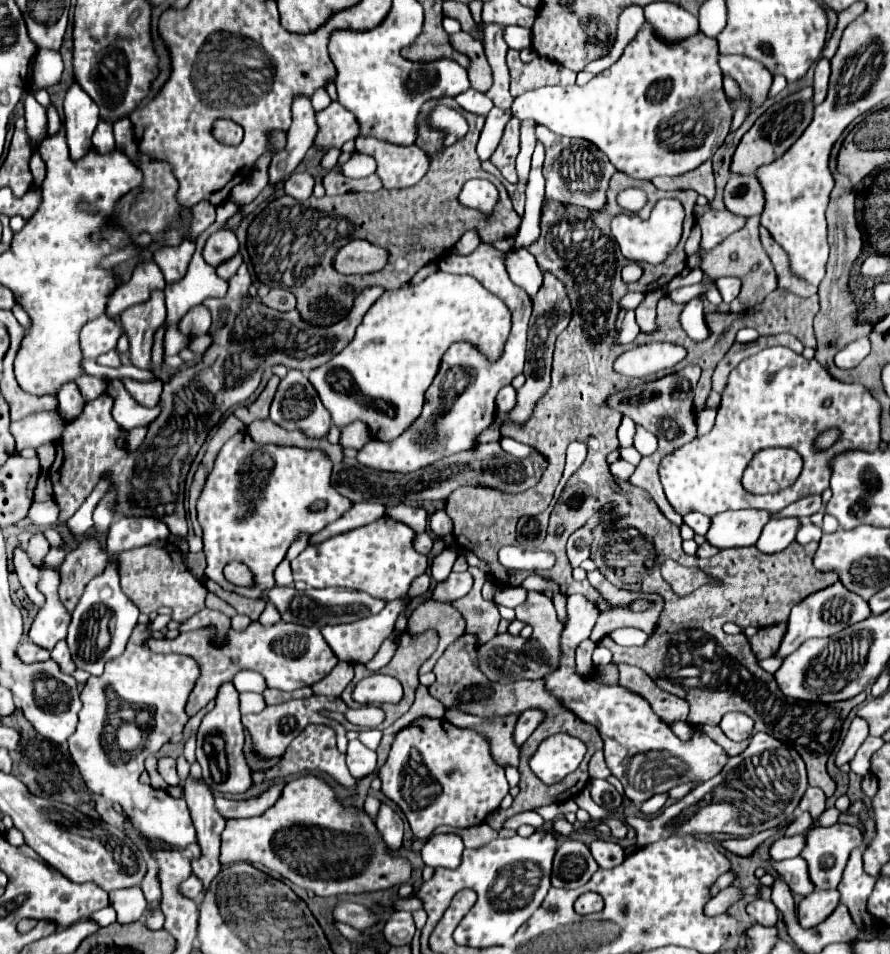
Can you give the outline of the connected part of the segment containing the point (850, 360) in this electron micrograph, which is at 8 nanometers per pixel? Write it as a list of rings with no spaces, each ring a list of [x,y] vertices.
[[[863,336],[863,338],[851,342],[849,346],[845,346],[843,350],[839,350],[835,356],[835,364],[839,368],[855,368],[869,352],[871,352],[869,336]]]

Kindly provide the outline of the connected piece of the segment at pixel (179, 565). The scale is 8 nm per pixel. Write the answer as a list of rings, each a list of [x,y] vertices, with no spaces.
[[[153,542],[141,548],[127,550],[123,554],[117,554],[117,560],[121,570],[121,588],[125,596],[143,614],[151,614],[167,606],[173,608],[175,622],[185,622],[187,618],[191,618],[193,614],[205,608],[205,596],[207,596],[205,584],[189,572],[183,554],[169,542]]]

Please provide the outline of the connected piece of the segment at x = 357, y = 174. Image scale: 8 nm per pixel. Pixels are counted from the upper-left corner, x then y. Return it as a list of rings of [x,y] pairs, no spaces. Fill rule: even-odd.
[[[356,151],[353,156],[341,166],[341,172],[343,172],[347,178],[365,178],[365,176],[375,174],[375,168],[377,168],[377,162],[375,162],[371,156]]]

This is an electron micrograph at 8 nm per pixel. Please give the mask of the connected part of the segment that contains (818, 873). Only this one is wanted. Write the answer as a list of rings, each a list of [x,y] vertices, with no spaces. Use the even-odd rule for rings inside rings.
[[[835,822],[833,826],[809,828],[809,832],[805,834],[805,848],[801,850],[799,856],[807,860],[809,880],[813,882],[813,886],[817,890],[837,888],[837,884],[841,882],[841,876],[843,876],[843,870],[845,870],[845,864],[849,860],[851,850],[861,846],[861,842],[863,842],[863,834],[861,834],[861,830],[857,826]]]

